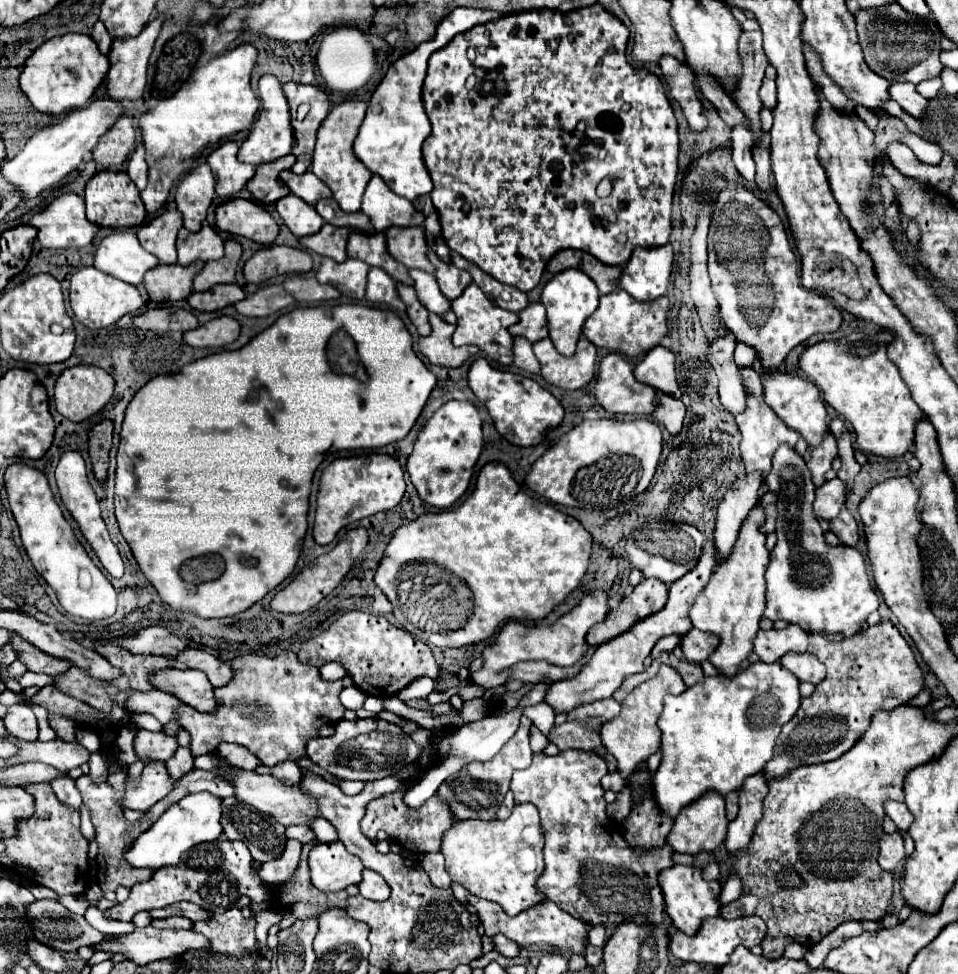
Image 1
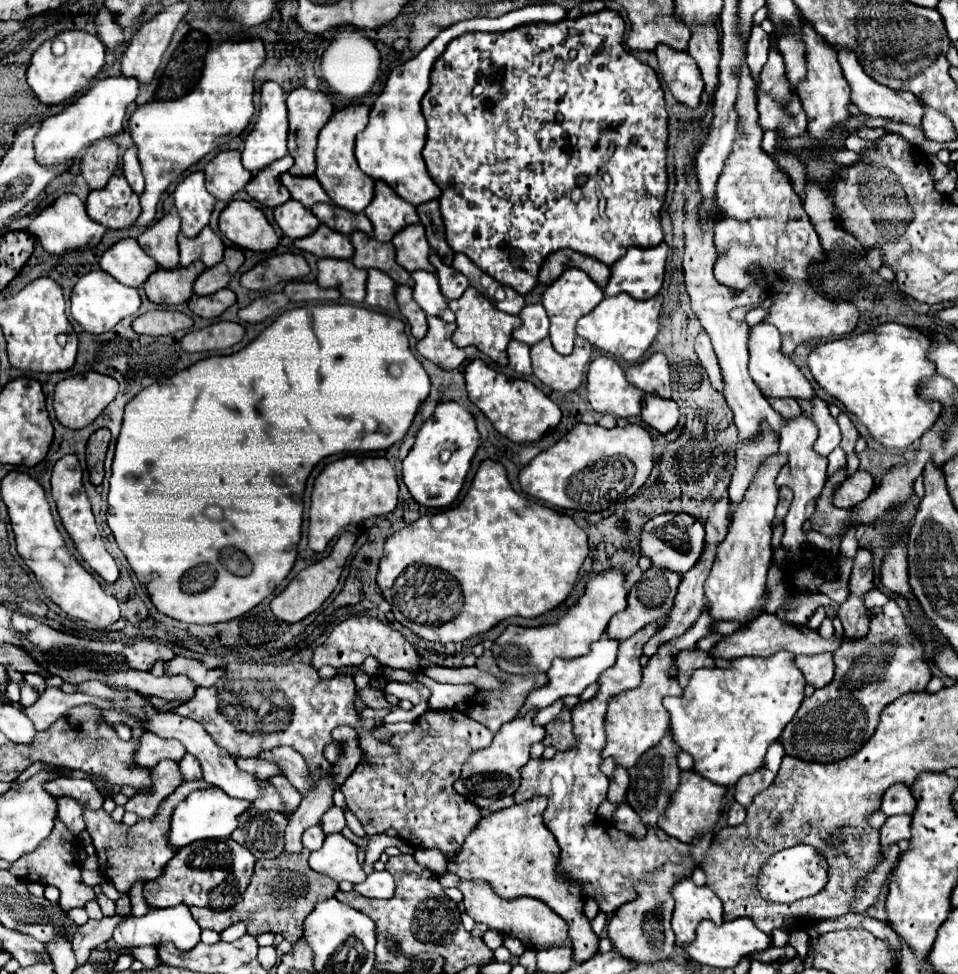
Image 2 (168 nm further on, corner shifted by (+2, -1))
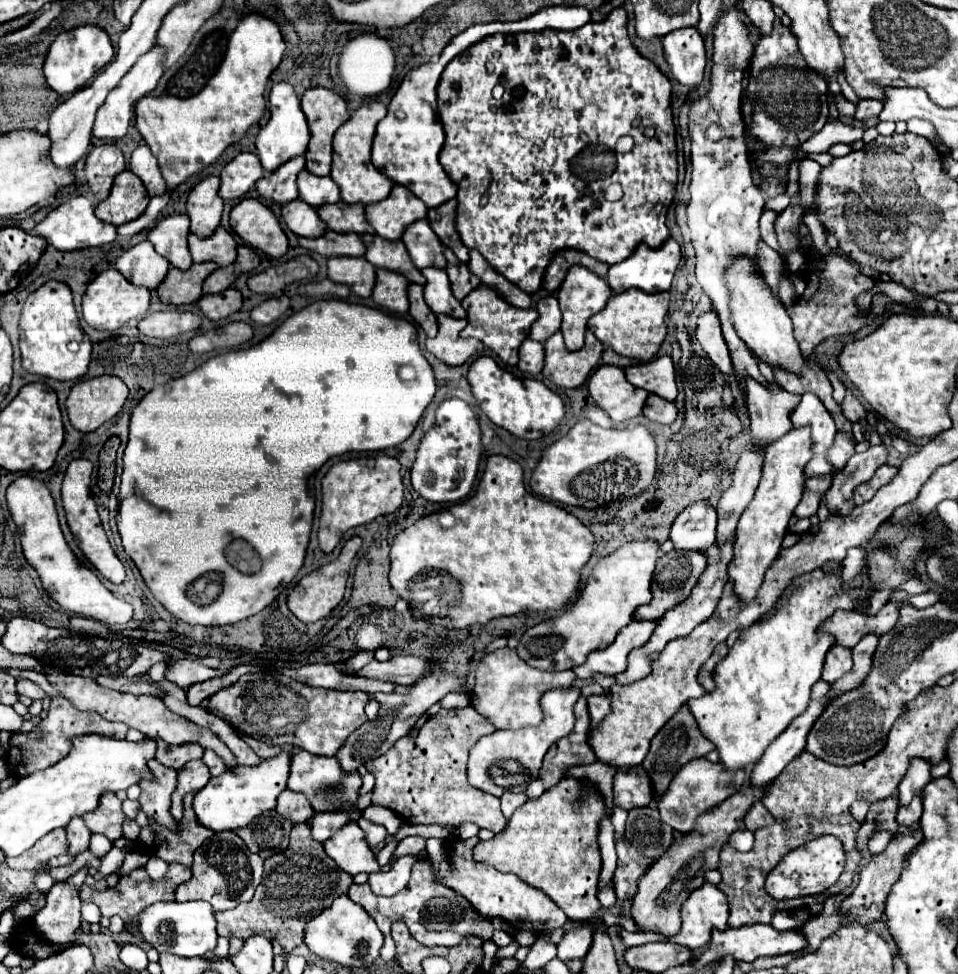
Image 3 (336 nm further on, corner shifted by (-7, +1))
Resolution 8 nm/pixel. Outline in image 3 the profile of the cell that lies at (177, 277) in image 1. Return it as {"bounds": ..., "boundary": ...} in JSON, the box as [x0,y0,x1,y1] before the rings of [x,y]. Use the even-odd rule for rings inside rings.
{"bounds":[157,262,217,306],"boundary":[[[215,262],[193,264],[189,270],[171,268],[169,274],[165,276],[165,280],[161,282],[161,286],[157,288],[159,300],[163,304],[173,304],[173,306],[197,302],[203,296],[203,292],[201,292],[203,280],[213,270],[217,270],[217,264]]]}

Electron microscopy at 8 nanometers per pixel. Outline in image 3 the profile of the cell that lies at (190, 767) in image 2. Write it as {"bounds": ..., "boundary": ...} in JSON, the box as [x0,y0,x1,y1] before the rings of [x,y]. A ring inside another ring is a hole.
{"bounds":[203,750,225,776],"boundary":[[[205,750],[203,762],[209,766],[211,776],[219,776],[219,774],[223,774],[223,772],[225,772],[225,762],[221,762],[221,758],[219,758],[213,750]]]}

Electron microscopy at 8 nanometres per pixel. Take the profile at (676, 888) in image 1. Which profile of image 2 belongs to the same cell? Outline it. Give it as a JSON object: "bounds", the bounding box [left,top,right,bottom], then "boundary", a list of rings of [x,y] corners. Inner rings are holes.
{"bounds":[672,878,722,944],"boundary":[[[680,878],[672,896],[676,900],[672,930],[676,934],[676,944],[690,944],[696,936],[696,928],[702,920],[712,920],[714,924],[722,924],[722,902],[708,886],[696,886],[692,878]]]}

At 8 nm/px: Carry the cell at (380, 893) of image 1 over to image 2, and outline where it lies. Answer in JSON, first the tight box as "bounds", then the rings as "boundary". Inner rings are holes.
{"bounds":[354,870,394,898],"boundary":[[[374,870],[364,882],[354,884],[354,890],[366,898],[390,898],[394,894],[394,878],[386,870]]]}

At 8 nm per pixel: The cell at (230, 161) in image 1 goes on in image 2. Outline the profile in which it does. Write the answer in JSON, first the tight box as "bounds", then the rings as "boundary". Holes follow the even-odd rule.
{"bounds":[206,150,252,202],"boundary":[[[224,150],[212,158],[206,168],[206,188],[208,192],[222,202],[228,202],[238,190],[242,190],[252,174],[242,166],[238,150]]]}

